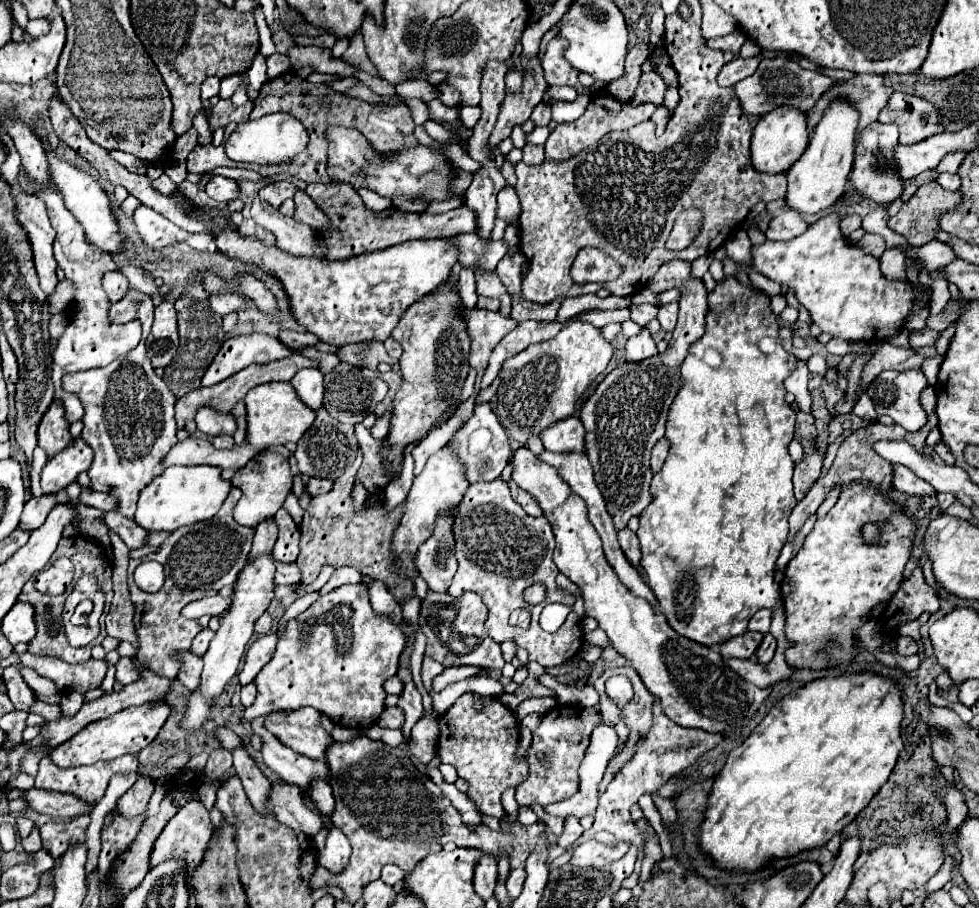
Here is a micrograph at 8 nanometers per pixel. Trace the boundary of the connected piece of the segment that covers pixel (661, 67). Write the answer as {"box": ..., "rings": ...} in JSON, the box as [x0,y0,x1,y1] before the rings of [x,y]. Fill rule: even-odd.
{"box":[653,46,678,87],"rings":[[[656,46],[654,47],[653,52],[658,52],[661,57],[659,65],[655,67],[656,72],[662,77],[667,85],[678,87],[677,73],[671,65],[670,58],[665,49],[661,49],[661,46]]]}

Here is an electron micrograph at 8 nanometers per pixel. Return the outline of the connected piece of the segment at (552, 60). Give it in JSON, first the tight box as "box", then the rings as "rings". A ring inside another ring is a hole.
{"box":[543,38,581,88],"rings":[[[553,38],[547,46],[545,58],[543,58],[543,70],[545,70],[545,80],[549,86],[575,86],[581,88],[577,80],[577,70],[561,56],[565,48],[565,40]]]}

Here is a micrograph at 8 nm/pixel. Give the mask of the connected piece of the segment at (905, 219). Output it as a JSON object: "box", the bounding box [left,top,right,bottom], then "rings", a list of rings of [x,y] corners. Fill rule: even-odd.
{"box":[889,182,961,246],"rings":[[[925,182],[903,208],[889,218],[889,228],[905,236],[911,246],[923,246],[935,238],[937,216],[961,200],[959,192],[947,192],[937,182]]]}

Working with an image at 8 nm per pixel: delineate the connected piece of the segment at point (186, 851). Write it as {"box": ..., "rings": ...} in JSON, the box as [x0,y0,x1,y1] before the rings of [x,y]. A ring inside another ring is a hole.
{"box":[151,800,213,878],"rings":[[[191,800],[179,808],[179,812],[167,822],[165,830],[157,838],[153,848],[151,866],[165,860],[165,856],[185,856],[189,860],[189,878],[201,852],[213,834],[213,824],[209,820],[209,810],[201,800]]]}

